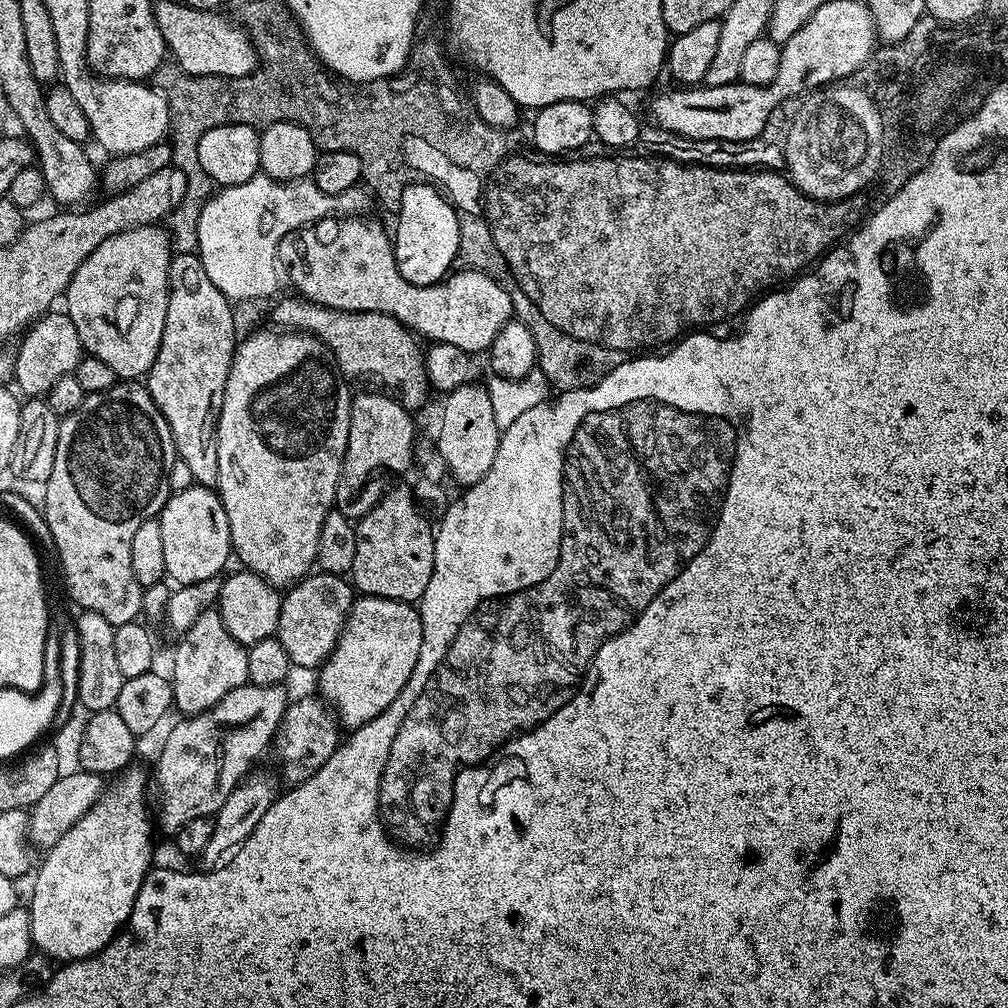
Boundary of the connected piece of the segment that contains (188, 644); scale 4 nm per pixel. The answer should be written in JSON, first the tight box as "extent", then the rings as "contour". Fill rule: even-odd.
{"extent":[172,610,248,717],"contour":[[[209,610],[198,614],[198,622],[190,626],[179,637],[176,653],[172,656],[172,702],[175,711],[185,717],[192,717],[222,702],[230,690],[248,683],[248,650],[230,638],[230,632],[222,622],[219,611]]]}

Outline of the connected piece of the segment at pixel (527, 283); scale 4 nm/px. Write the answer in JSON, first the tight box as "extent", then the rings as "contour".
{"extent":[478,154,866,354],"contour":[[[613,154],[610,157],[590,157],[586,160],[552,158],[550,172],[528,174],[526,190],[518,190],[518,194],[516,190],[512,190],[512,186],[508,186],[506,192],[492,190],[490,200],[486,202],[486,206],[482,206],[478,214],[492,218],[498,216],[500,234],[494,232],[494,238],[506,256],[504,278],[513,279],[522,294],[530,298],[546,316],[547,321],[553,323],[564,335],[580,340],[587,346],[597,344],[597,349],[600,350],[624,350],[629,354],[636,354],[641,350],[656,350],[659,349],[656,348],[659,344],[671,345],[679,341],[689,330],[703,329],[700,328],[703,324],[720,324],[731,316],[739,317],[757,298],[791,281],[813,262],[819,261],[829,249],[839,245],[866,216],[863,195],[854,195],[835,202],[813,200],[806,193],[800,192],[788,176],[776,170],[749,170],[744,166],[711,167],[695,162],[677,162],[672,158],[647,160],[644,156],[628,155],[632,154]]]}

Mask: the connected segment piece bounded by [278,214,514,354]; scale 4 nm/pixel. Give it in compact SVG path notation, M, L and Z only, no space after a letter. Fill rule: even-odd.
M359 215L327 216L316 224L286 234L280 243L278 264L283 275L284 272L288 275L289 282L297 288L295 291L305 300L347 312L385 312L399 324L406 325L408 331L417 337L425 336L428 342L458 346L458 350L469 354L491 349L494 338L498 338L498 330L502 330L502 326L514 316L510 294L503 289L499 279L485 272L470 268L456 270L443 282L430 286L406 282L396 265L394 240L389 229L387 232L378 221L364 221Z

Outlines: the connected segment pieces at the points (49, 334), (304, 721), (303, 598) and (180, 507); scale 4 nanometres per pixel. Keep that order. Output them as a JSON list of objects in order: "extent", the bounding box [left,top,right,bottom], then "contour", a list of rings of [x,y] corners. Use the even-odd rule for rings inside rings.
[{"extent":[13,311,84,398],"contour":[[[49,311],[37,320],[21,339],[19,350],[15,351],[15,374],[13,376],[17,389],[28,398],[38,398],[47,395],[58,378],[75,373],[77,366],[83,360],[84,351],[78,330],[70,321],[67,311]]]},{"extent":[274,695,342,786],"contour":[[[319,695],[300,696],[291,701],[285,710],[276,731],[274,749],[284,763],[284,776],[289,785],[295,786],[310,774],[322,770],[322,765],[328,761],[330,754],[334,754],[342,743],[341,725],[338,723],[336,713],[324,703]]]},{"extent":[276,570,354,669],"contour":[[[316,570],[299,581],[291,592],[292,596],[285,595],[280,604],[276,640],[282,642],[282,650],[286,650],[293,669],[319,669],[334,650],[348,621],[354,599],[353,585],[345,577]]]},{"extent":[158,486,233,585],"contour":[[[193,486],[181,492],[172,492],[164,503],[164,509],[158,517],[162,526],[162,547],[166,558],[166,576],[177,585],[206,582],[206,578],[220,576],[228,564],[228,556],[233,555],[230,538],[230,522],[226,522],[226,510],[222,506],[219,495],[213,489]]]}]

